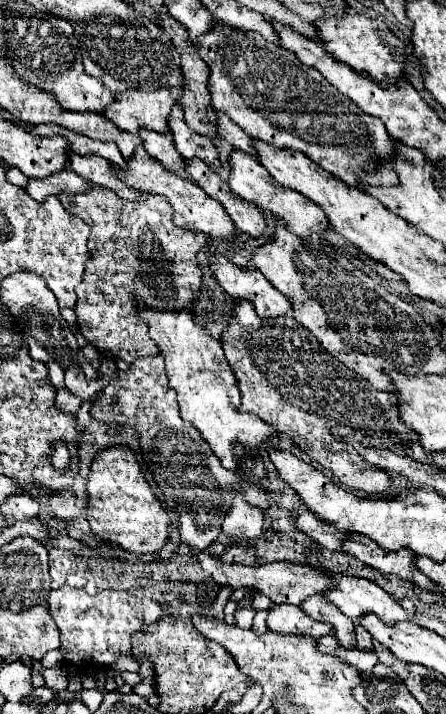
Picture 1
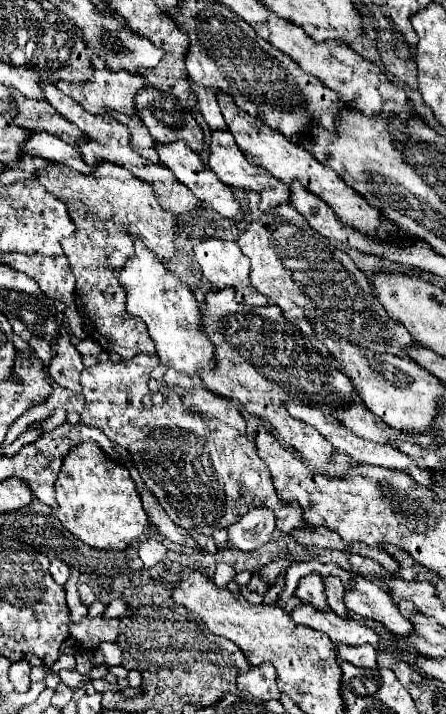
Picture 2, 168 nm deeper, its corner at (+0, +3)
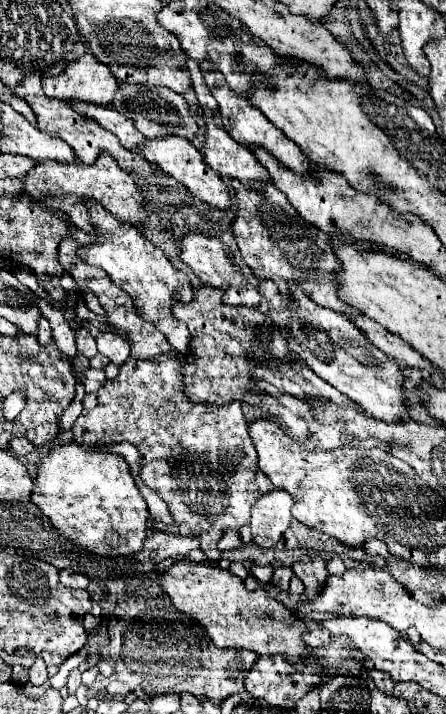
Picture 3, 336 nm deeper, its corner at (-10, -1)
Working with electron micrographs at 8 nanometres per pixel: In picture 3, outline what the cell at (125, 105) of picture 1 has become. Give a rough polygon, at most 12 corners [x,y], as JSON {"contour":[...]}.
{"contour":[[93,52],[57,78],[43,78],[51,98],[111,106],[121,82]]}

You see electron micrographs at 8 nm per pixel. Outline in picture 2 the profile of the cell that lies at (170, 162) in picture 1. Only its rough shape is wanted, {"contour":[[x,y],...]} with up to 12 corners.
{"contour":[[111,114],[129,126],[131,148],[151,162],[159,162],[149,130],[137,116]]}

